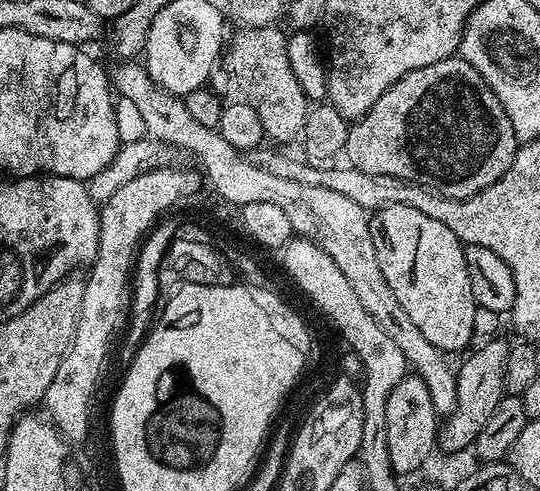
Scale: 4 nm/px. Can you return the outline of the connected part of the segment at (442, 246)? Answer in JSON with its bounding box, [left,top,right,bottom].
[369,205,478,355]

